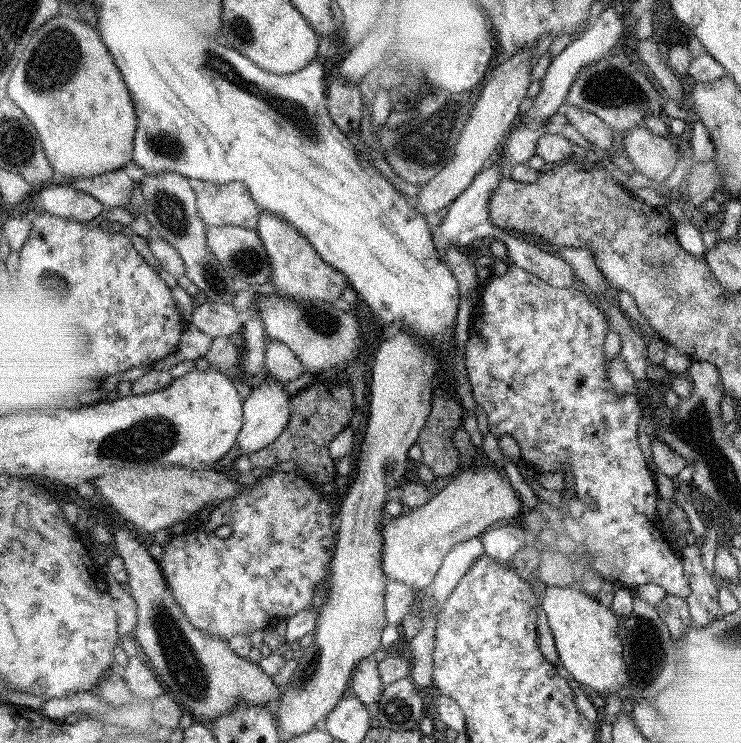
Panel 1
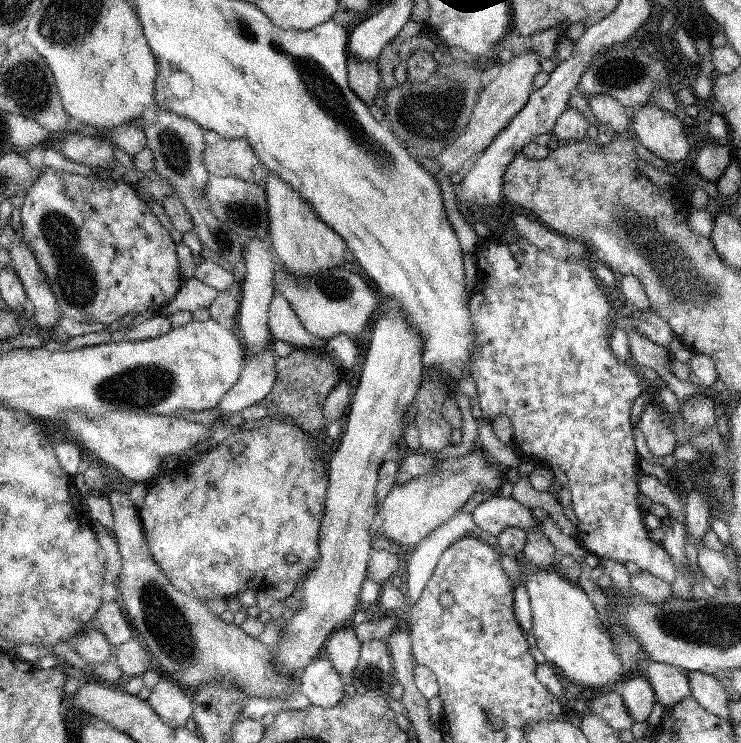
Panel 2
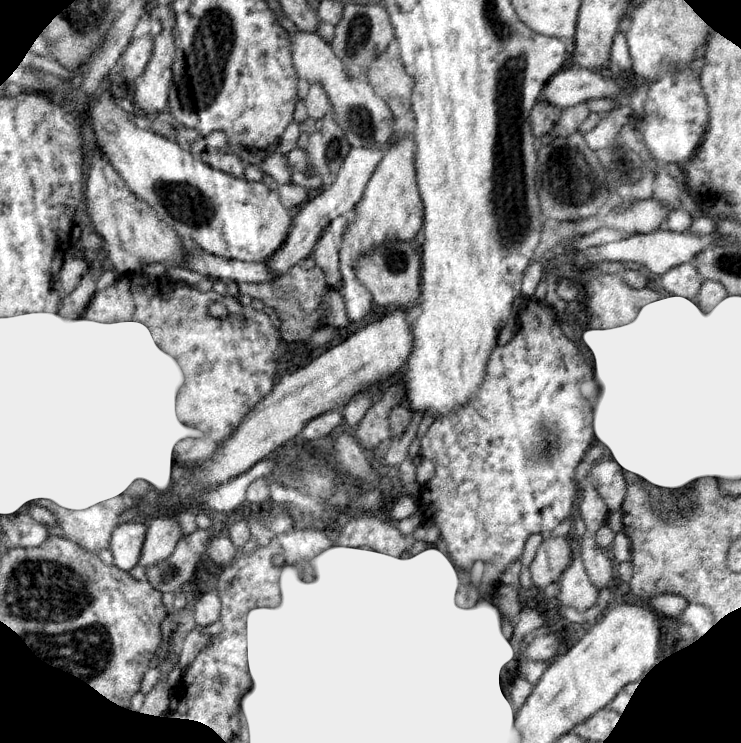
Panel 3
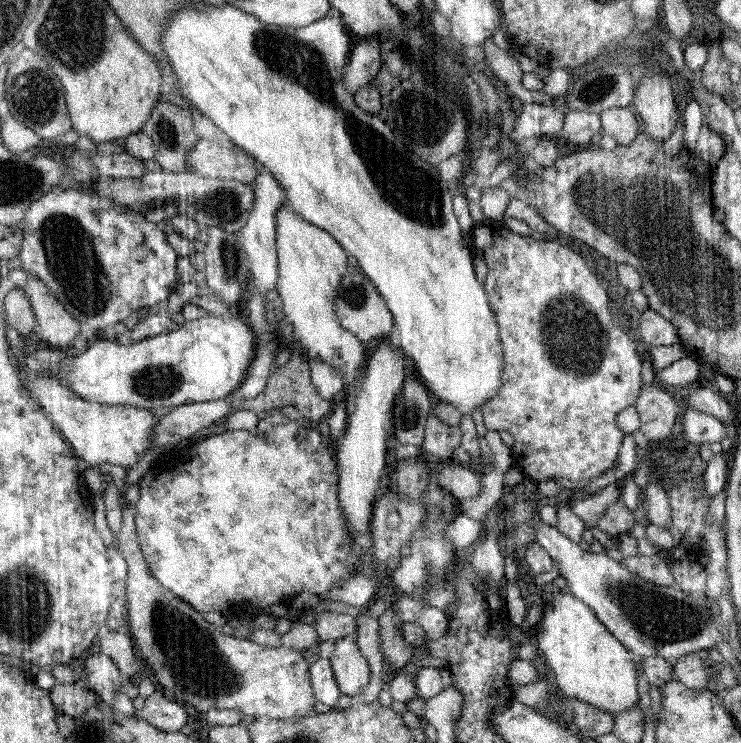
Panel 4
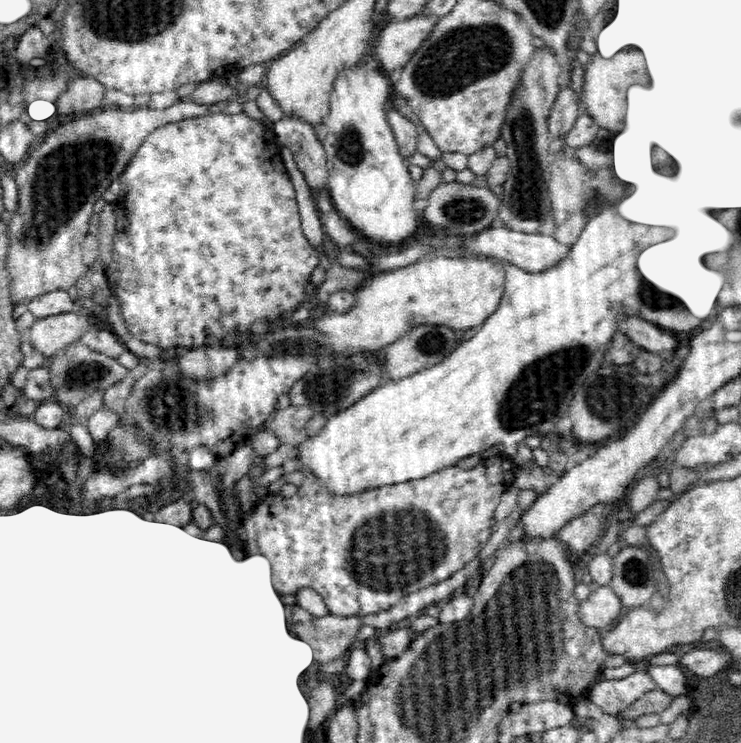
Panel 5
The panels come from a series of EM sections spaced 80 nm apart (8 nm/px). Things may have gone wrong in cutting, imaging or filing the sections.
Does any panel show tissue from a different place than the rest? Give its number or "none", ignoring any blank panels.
none

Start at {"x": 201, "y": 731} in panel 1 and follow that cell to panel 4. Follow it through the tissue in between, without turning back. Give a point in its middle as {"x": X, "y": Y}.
{"x": 162, "y": 713}

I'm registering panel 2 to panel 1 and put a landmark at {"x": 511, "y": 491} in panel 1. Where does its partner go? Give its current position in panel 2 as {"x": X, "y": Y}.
{"x": 498, "y": 465}

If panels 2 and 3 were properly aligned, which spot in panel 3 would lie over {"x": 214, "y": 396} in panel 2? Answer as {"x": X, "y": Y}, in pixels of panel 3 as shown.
{"x": 228, "y": 255}

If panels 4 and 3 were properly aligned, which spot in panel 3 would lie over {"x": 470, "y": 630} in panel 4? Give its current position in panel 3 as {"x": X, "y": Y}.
{"x": 274, "y": 599}

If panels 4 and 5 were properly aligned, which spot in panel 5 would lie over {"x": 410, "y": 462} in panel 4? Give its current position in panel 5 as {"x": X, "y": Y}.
{"x": 268, "y": 391}

